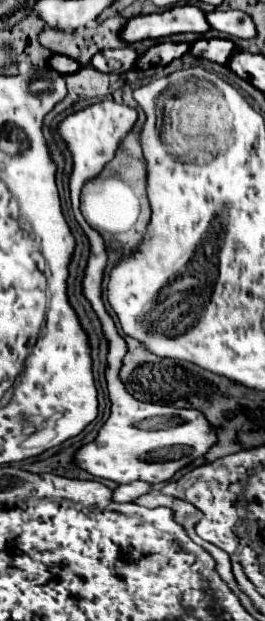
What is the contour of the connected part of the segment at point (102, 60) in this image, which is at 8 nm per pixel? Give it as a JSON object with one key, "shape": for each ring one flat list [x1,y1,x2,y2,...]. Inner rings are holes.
{"shape":[[124,47,124,49,106,49,102,53,96,53,90,61,90,65,102,73,126,73,134,67,138,59,138,51]]}

